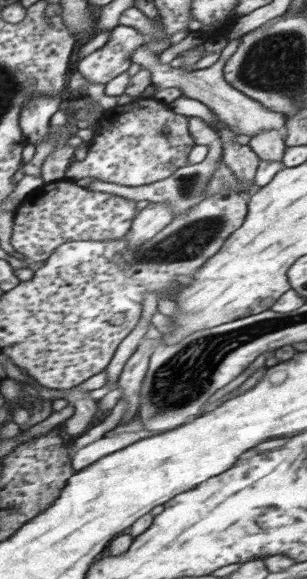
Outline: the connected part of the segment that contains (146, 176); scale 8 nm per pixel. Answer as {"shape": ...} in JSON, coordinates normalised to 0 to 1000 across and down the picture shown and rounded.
{"shape":[[[453,168],[433,181],[371,183],[339,193],[309,214],[274,275],[238,276],[205,309],[248,313],[306,306],[332,314],[417,323],[541,309],[580,288],[606,288],[606,268],[632,250],[612,233],[606,206],[606,200],[567,195],[547,181],[495,168]]]}

